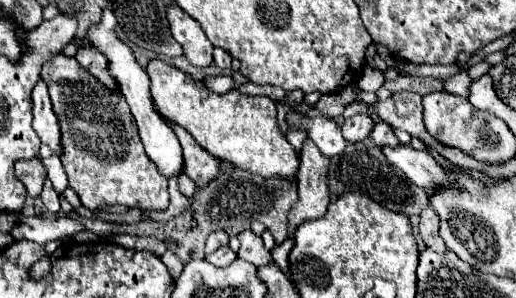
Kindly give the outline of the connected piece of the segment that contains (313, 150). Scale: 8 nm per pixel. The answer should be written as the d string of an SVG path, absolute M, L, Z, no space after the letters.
M306 140L300 150L300 168L298 168L298 192L300 202L290 210L288 234L294 234L294 228L302 220L320 218L326 214L330 194L326 186L328 158L318 152L318 146L312 140Z

